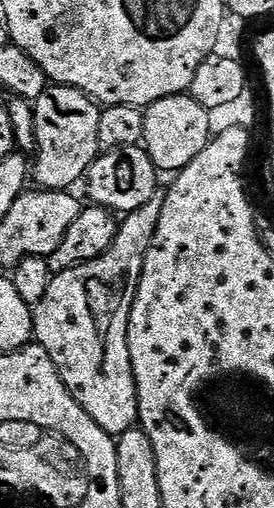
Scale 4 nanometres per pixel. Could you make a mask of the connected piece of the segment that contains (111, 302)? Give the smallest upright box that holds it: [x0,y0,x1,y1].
[32,190,165,438]

